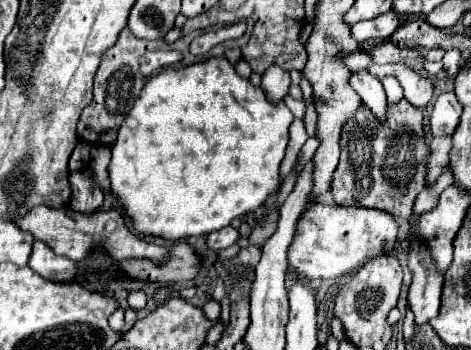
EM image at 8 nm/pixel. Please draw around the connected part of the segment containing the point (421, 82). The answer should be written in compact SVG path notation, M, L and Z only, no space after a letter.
M373 64L369 72L379 80L385 76L395 76L403 88L405 98L419 110L425 110L433 100L433 86L425 78L419 78L415 72L411 72L405 64Z

